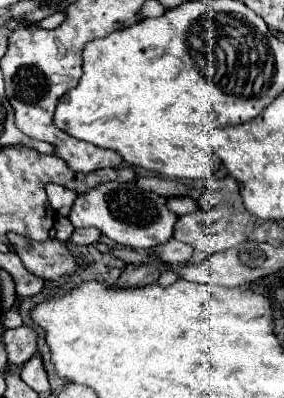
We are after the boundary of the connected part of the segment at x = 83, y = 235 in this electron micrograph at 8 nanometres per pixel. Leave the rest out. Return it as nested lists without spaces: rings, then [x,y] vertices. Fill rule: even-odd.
[[[79,228],[73,232],[71,236],[71,244],[93,244],[93,242],[99,242],[101,238],[101,232],[97,228]]]

